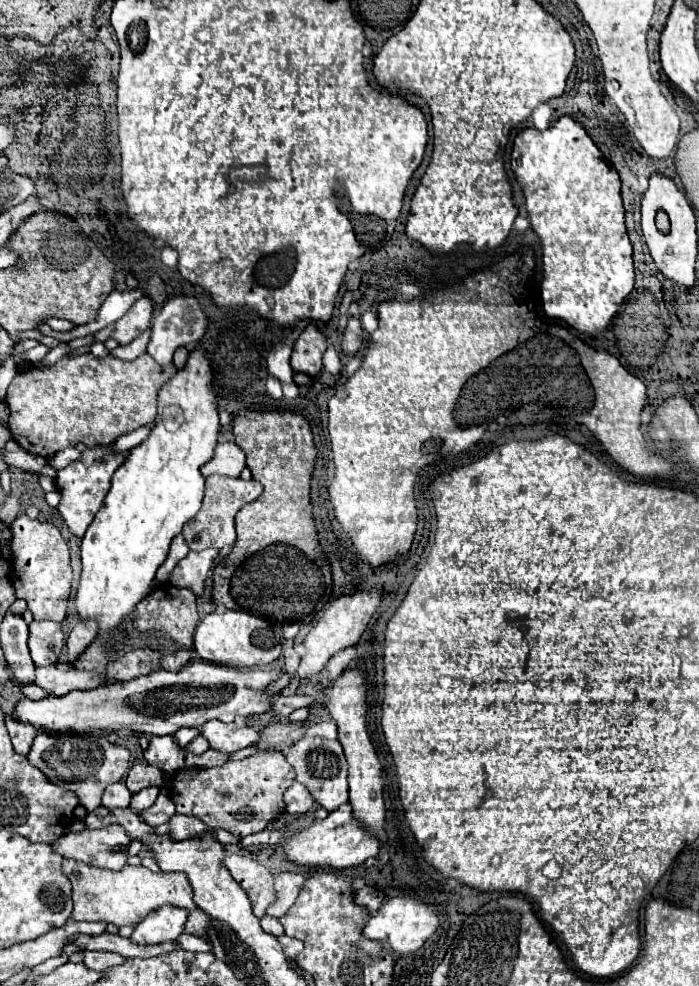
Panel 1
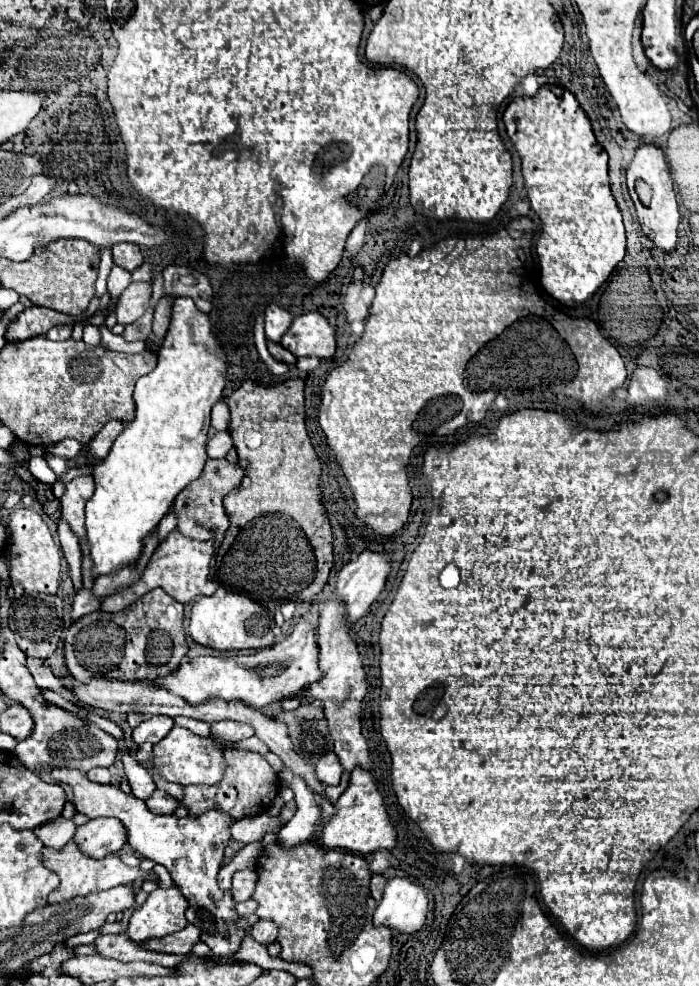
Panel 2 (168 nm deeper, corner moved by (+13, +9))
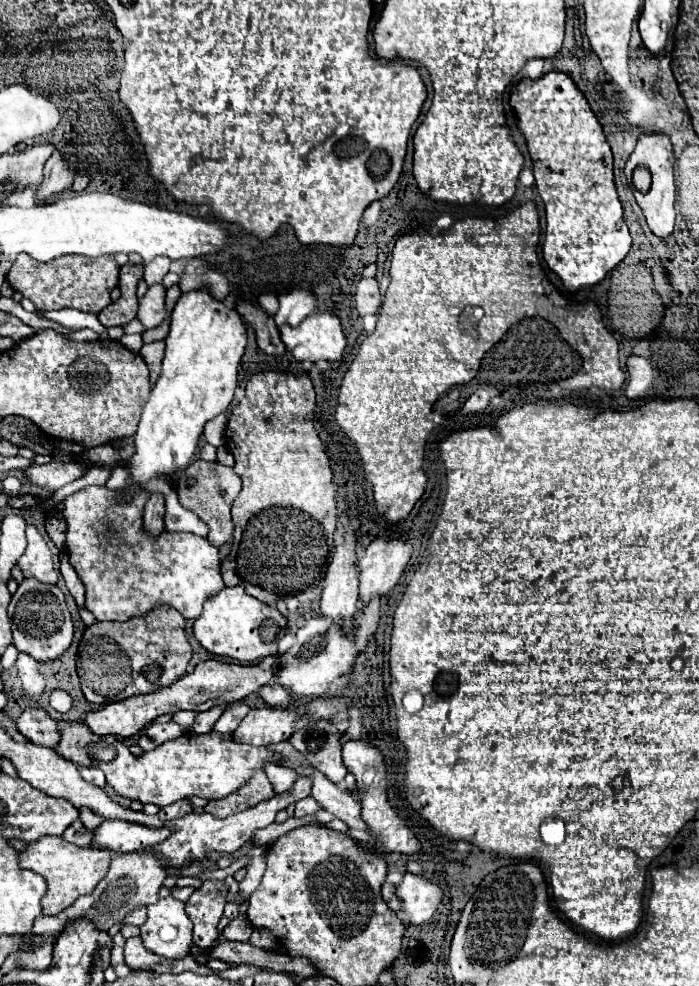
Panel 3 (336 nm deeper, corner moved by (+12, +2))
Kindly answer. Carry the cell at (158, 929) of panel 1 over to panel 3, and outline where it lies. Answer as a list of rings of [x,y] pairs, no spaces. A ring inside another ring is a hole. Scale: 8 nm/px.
[[[174,896],[148,906],[148,920],[140,932],[144,946],[158,956],[178,960],[190,954],[192,924],[184,912],[184,902]]]

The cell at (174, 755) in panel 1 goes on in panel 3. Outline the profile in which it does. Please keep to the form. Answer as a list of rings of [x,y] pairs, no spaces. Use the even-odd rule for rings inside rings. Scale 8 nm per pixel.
[[[154,722],[146,728],[146,734],[156,742],[156,744],[164,744],[168,740],[174,740],[178,736],[184,734],[184,728],[176,722]]]

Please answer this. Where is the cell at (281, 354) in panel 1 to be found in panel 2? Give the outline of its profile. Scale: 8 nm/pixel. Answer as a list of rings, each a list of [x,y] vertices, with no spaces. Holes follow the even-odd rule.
[[[269,305],[265,311],[265,335],[269,341],[279,343],[283,333],[289,329],[293,317],[279,305]]]

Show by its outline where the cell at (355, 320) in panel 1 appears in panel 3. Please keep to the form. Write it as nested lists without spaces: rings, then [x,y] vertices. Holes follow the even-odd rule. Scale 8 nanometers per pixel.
[[[362,278],[356,288],[356,308],[360,316],[376,314],[380,304],[382,304],[382,296],[376,278]]]

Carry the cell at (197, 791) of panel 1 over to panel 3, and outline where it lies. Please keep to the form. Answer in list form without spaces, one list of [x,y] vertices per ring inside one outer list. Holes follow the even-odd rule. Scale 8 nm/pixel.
[[[256,772],[256,776],[252,776],[246,786],[242,786],[238,792],[222,798],[222,800],[210,800],[206,804],[206,812],[214,814],[216,818],[226,818],[230,814],[236,814],[240,810],[252,808],[262,800],[268,800],[274,796],[274,788],[268,780],[268,776],[264,772]]]

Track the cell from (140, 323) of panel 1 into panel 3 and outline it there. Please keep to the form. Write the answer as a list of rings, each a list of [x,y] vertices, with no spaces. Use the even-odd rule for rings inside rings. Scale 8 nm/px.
[[[164,284],[150,286],[148,292],[146,292],[146,296],[140,300],[138,320],[146,328],[156,328],[156,326],[160,326],[164,322],[164,318],[166,318],[164,300],[166,300],[166,288],[164,288]]]

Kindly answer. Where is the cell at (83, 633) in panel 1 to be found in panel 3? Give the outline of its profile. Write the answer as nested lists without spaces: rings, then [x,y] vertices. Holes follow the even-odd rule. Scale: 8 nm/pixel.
[[[154,492],[144,506],[144,528],[152,536],[158,536],[164,530],[164,496]]]

